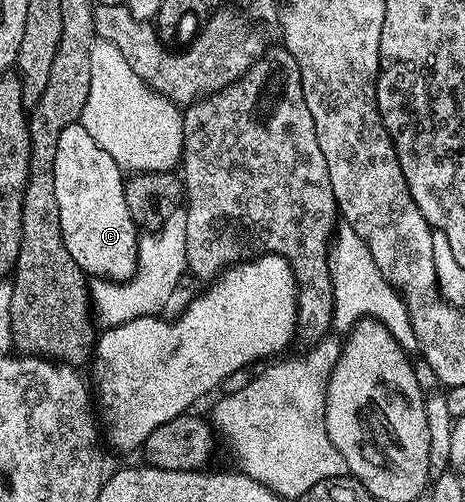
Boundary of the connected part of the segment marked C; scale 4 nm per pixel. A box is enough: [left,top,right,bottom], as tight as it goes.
[54,124,138,281]

